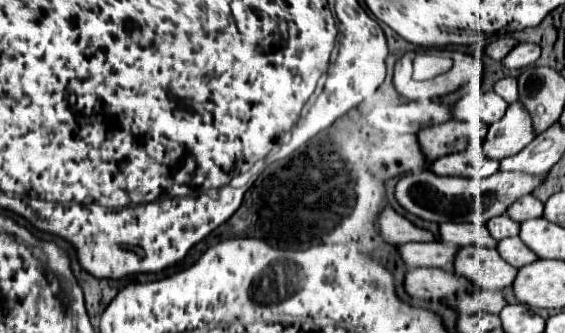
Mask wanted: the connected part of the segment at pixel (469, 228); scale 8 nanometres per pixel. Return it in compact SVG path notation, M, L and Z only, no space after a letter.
M441 223L439 225L441 241L447 245L483 245L495 247L497 241L489 235L487 227L477 227L473 223Z

